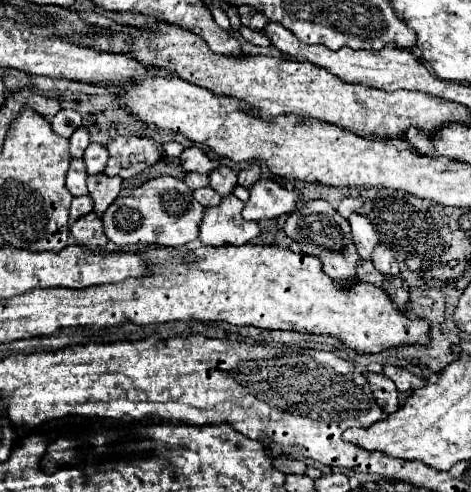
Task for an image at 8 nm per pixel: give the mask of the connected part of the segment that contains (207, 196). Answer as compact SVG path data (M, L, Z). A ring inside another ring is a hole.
M203 187L203 189L195 189L193 197L203 205L203 207L211 207L211 205L219 205L221 203L221 195L215 193L211 187Z

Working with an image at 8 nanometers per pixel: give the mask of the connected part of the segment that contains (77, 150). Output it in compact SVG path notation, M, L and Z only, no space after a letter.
M79 127L79 129L71 135L69 143L71 143L71 145L69 145L71 157L73 157L73 159L83 157L83 153L85 153L85 149L87 149L87 145L89 145L89 133L87 133L87 129L85 129L85 127Z

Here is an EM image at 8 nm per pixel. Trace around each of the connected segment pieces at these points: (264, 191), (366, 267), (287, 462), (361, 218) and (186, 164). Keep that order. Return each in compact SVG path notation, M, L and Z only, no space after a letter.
M259 179L251 187L251 197L245 203L243 217L247 221L275 219L279 215L291 213L297 207L297 191L285 189L271 179Z
M359 261L357 265L357 279L359 281L367 281L371 285L383 285L383 275L373 267L371 261Z
M275 457L273 467L285 475L287 473L305 473L305 463L299 459L291 459L291 457Z
M351 213L347 221L351 225L351 239L357 247L359 257L371 259L371 253L373 253L375 245L379 243L379 235L377 235L375 227L371 225L371 221L365 215L359 215L359 213Z
M187 147L181 155L181 165L185 171L197 171L197 173L205 173L209 175L213 171L213 161L199 149L199 147Z

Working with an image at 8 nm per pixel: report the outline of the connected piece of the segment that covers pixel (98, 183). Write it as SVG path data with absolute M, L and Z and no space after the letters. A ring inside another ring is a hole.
M89 175L87 177L89 195L93 199L93 211L97 217L105 213L105 209L117 199L121 191L121 177L107 177L107 175Z

